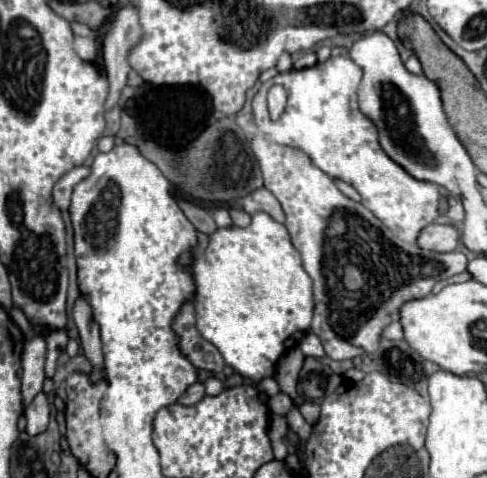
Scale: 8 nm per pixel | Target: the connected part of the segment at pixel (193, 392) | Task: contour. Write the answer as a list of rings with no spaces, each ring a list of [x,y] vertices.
[[[194,383],[194,385],[182,395],[182,399],[180,399],[178,403],[182,403],[182,405],[194,405],[194,403],[198,403],[202,397],[204,397],[204,385],[202,385],[202,383]]]

